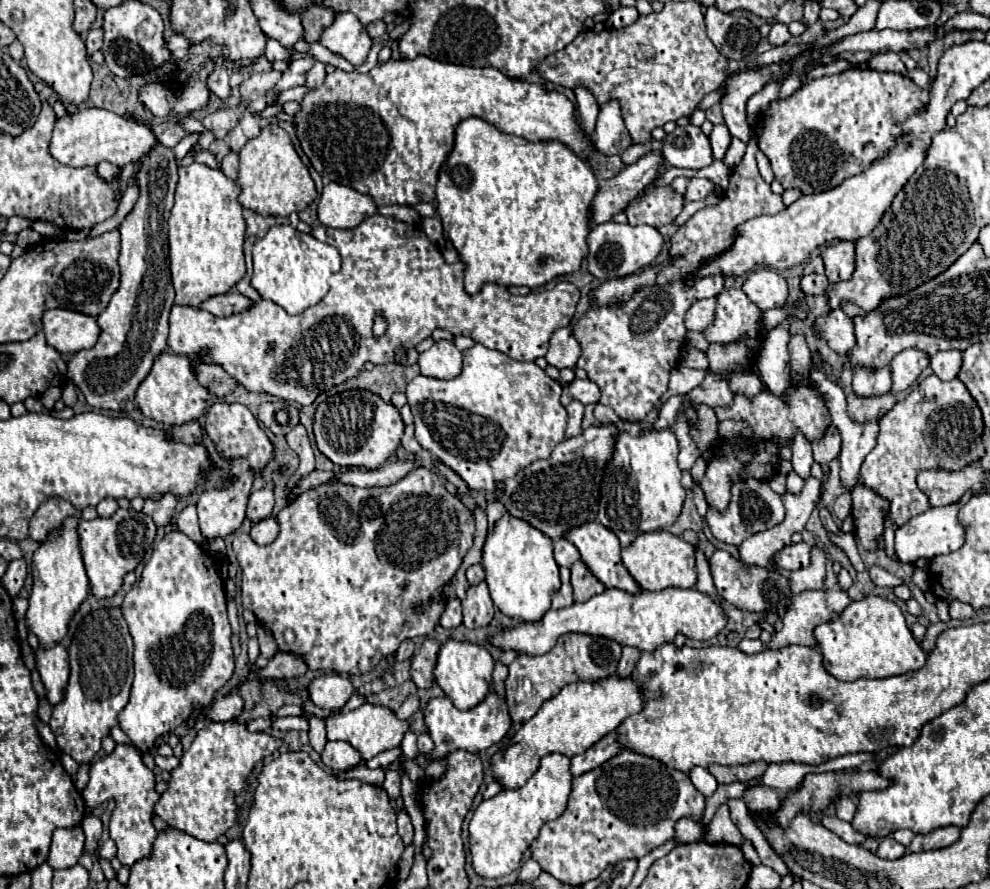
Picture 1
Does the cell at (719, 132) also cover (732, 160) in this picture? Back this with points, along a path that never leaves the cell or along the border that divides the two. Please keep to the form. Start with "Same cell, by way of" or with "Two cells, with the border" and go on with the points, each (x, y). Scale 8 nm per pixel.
Two cells, with the border (724, 160), (724, 157), (726, 156), (728, 149), (730, 148), (730, 143), (733, 138)

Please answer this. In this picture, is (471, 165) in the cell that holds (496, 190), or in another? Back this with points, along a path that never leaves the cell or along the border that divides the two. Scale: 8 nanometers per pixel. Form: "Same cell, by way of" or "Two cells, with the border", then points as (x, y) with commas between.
Same cell, by way of (492, 186)

